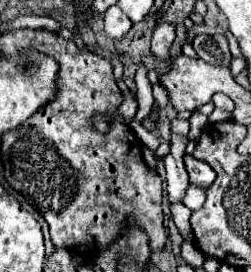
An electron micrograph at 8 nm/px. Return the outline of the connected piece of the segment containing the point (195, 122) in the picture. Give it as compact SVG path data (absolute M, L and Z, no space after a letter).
M195 111L189 118L189 122L190 131L188 133L188 138L190 138L190 140L198 140L204 128L208 125L208 116Z

